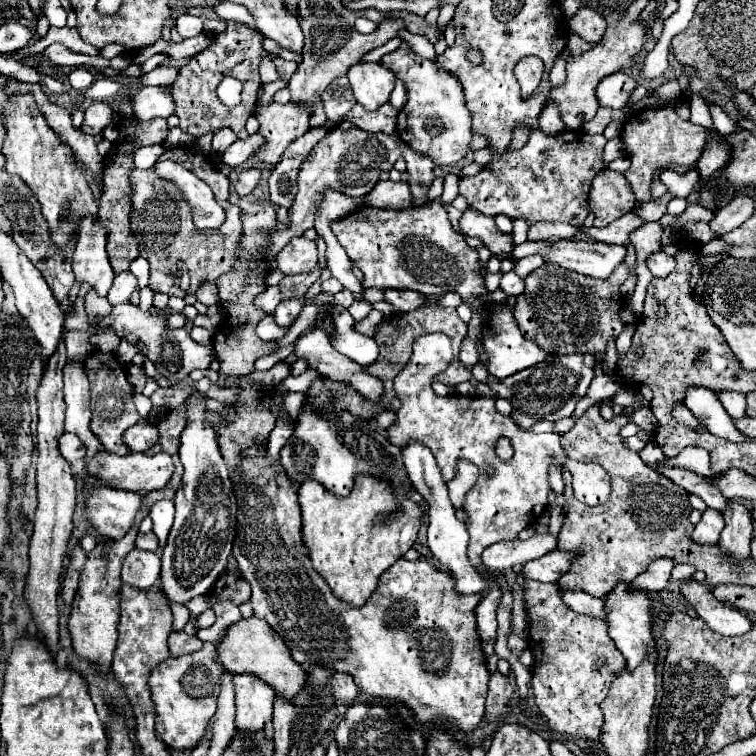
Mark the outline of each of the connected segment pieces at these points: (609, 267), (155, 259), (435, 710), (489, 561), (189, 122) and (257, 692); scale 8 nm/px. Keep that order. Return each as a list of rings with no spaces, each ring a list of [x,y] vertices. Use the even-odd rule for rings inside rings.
[[[559,239],[553,243],[527,241],[527,243],[513,247],[513,259],[521,259],[521,257],[527,257],[533,253],[539,253],[545,257],[545,261],[557,263],[557,265],[577,271],[581,275],[589,275],[595,279],[607,279],[617,269],[617,265],[623,261],[625,249],[621,245],[607,245],[607,243],[597,243],[597,241],[571,241],[571,239]]]
[[[175,147],[175,149],[167,149],[159,159],[171,159],[171,161],[177,161],[181,163],[185,169],[189,169],[191,173],[195,173],[199,179],[203,179],[215,193],[215,201],[225,209],[227,213],[227,219],[225,223],[219,227],[219,229],[197,229],[191,221],[191,211],[187,209],[187,205],[183,201],[167,201],[167,195],[175,195],[173,187],[165,181],[165,179],[159,179],[155,175],[155,169],[133,169],[131,171],[131,181],[133,181],[133,211],[131,211],[131,229],[139,241],[139,255],[145,257],[149,263],[151,263],[151,274],[149,277],[149,287],[153,291],[159,291],[159,293],[167,293],[169,297],[176,296],[183,298],[185,295],[193,295],[205,281],[217,281],[221,275],[229,273],[237,263],[239,263],[239,249],[241,249],[241,209],[237,205],[231,205],[229,203],[229,179],[217,171],[213,167],[213,163],[201,155],[201,151],[193,149],[193,147]],[[179,269],[187,269],[189,271],[189,277],[191,277],[191,285],[189,290],[184,292],[181,287],[175,287],[174,279]]]
[[[247,449],[245,451],[247,461],[243,463],[241,469],[231,471],[231,481],[233,481],[233,491],[237,495],[239,501],[239,511],[237,511],[237,537],[233,543],[233,557],[239,563],[239,569],[243,571],[243,577],[251,583],[253,589],[253,613],[261,619],[265,619],[275,633],[281,635],[281,639],[287,643],[287,647],[291,649],[291,655],[297,663],[301,663],[303,667],[313,667],[313,665],[321,665],[325,669],[331,671],[343,671],[349,673],[355,681],[355,685],[369,697],[379,697],[379,699],[389,699],[389,701],[399,701],[403,707],[407,707],[421,725],[425,727],[443,727],[443,725],[451,725],[455,731],[463,733],[463,735],[471,735],[473,729],[481,723],[483,715],[485,715],[485,697],[487,697],[487,683],[491,673],[487,671],[487,657],[485,653],[481,653],[481,637],[477,633],[477,623],[475,623],[475,607],[481,601],[481,597],[477,595],[459,595],[453,591],[453,577],[449,571],[439,571],[437,567],[433,567],[431,563],[427,563],[425,559],[417,559],[417,561],[407,561],[407,559],[399,559],[395,565],[391,565],[379,579],[379,587],[375,589],[375,593],[369,597],[369,601],[363,607],[351,607],[349,603],[339,601],[329,585],[317,575],[317,571],[313,571],[311,561],[307,557],[307,551],[303,547],[301,541],[301,509],[297,503],[297,491],[293,489],[293,481],[287,479],[285,469],[279,465],[273,469],[273,465],[267,461],[265,453],[261,453],[259,449]]]
[[[545,533],[545,535],[535,535],[533,539],[527,541],[501,541],[483,551],[483,567],[491,573],[505,571],[517,563],[525,563],[531,559],[537,559],[549,551],[557,549],[557,537]]]
[[[229,21],[227,29],[211,39],[211,45],[193,55],[187,65],[181,67],[181,73],[175,81],[173,89],[173,99],[177,103],[175,115],[179,117],[179,127],[183,133],[189,133],[193,137],[203,137],[205,133],[215,133],[221,127],[229,127],[237,133],[239,139],[245,139],[249,133],[245,131],[245,121],[249,115],[253,115],[255,105],[257,105],[257,89],[261,87],[259,81],[259,57],[269,55],[263,45],[261,45],[263,35],[257,33],[255,29]],[[225,75],[231,75],[243,83],[243,93],[241,93],[241,103],[237,107],[225,107],[217,93],[215,87],[221,83]]]
[[[235,675],[235,687],[237,687],[237,717],[235,717],[237,731],[245,737],[263,731],[265,723],[271,721],[271,717],[273,717],[275,691],[251,675]]]

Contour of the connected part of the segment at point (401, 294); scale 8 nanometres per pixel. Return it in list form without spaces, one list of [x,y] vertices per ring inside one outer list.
[[[387,289],[385,293],[385,301],[397,311],[397,313],[405,313],[411,309],[417,309],[419,305],[423,305],[425,297],[417,291],[399,291],[399,289]]]

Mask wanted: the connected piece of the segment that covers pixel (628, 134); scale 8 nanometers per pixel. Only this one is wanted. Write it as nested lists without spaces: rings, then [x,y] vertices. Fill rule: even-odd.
[[[649,107],[637,115],[631,115],[625,125],[621,139],[625,143],[625,157],[631,161],[631,167],[625,171],[633,195],[639,203],[651,201],[651,177],[655,171],[665,169],[667,165],[689,165],[699,161],[705,147],[705,129],[691,121],[681,119],[673,107]]]

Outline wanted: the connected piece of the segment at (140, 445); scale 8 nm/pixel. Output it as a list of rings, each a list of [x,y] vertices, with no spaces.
[[[139,421],[137,425],[129,427],[123,435],[125,445],[135,451],[135,453],[143,453],[145,449],[149,449],[155,441],[159,439],[159,429],[149,423],[149,421]]]

